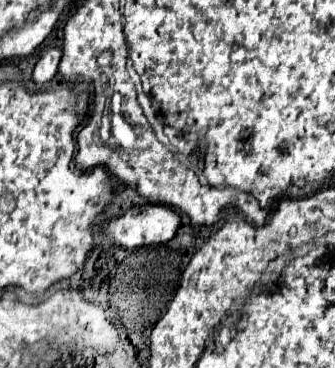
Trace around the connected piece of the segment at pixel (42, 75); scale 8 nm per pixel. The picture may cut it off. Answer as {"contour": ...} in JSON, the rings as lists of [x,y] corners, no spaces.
{"contour":[[[59,47],[49,49],[49,51],[39,59],[39,63],[35,65],[35,69],[33,69],[33,81],[35,81],[37,85],[49,83],[49,81],[55,77],[55,73],[57,73],[59,59],[61,59],[61,49],[59,49]]]}

